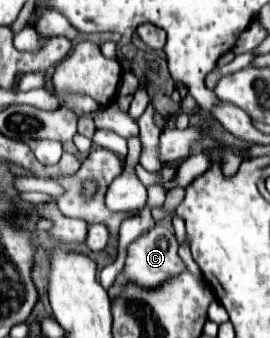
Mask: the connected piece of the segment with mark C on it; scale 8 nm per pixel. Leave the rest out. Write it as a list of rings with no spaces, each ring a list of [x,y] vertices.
[[[154,226],[144,238],[138,242],[132,242],[126,250],[126,264],[124,264],[124,274],[132,284],[138,284],[140,288],[152,290],[154,286],[164,284],[166,280],[186,272],[186,264],[178,256],[178,242],[174,232],[170,232],[164,226]]]

